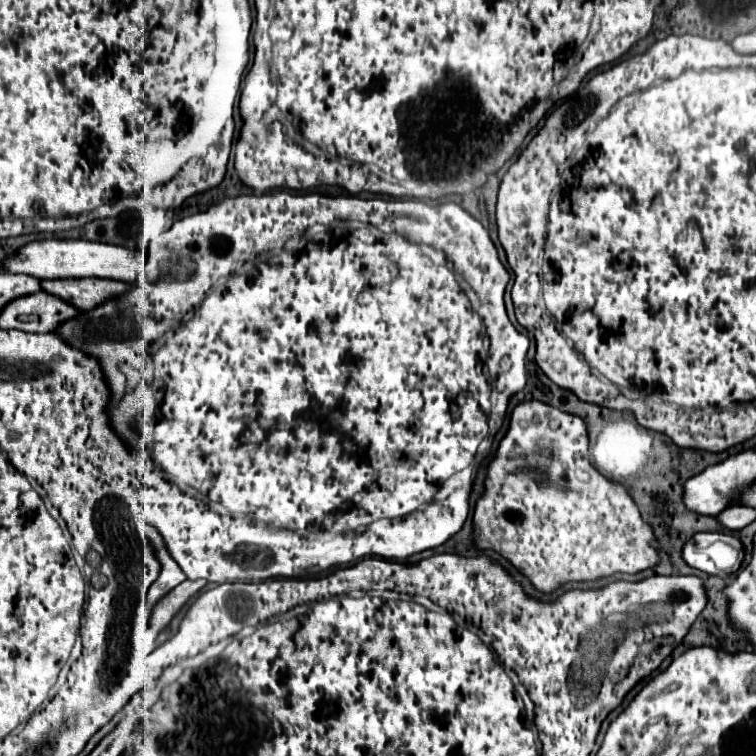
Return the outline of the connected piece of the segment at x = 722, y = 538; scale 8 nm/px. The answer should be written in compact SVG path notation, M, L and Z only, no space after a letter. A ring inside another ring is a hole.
M697 533L683 545L685 563L709 575L727 577L737 573L743 561L743 545L727 533Z

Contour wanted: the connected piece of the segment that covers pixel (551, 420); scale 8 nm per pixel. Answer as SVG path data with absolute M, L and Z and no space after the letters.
M527 401L513 409L511 425L489 465L485 495L475 503L475 547L493 549L509 559L531 583L551 593L567 581L589 581L613 573L639 573L657 565L651 545L653 531L641 519L637 505L623 485L605 479L587 459L587 427L581 417L563 413L541 401Z

